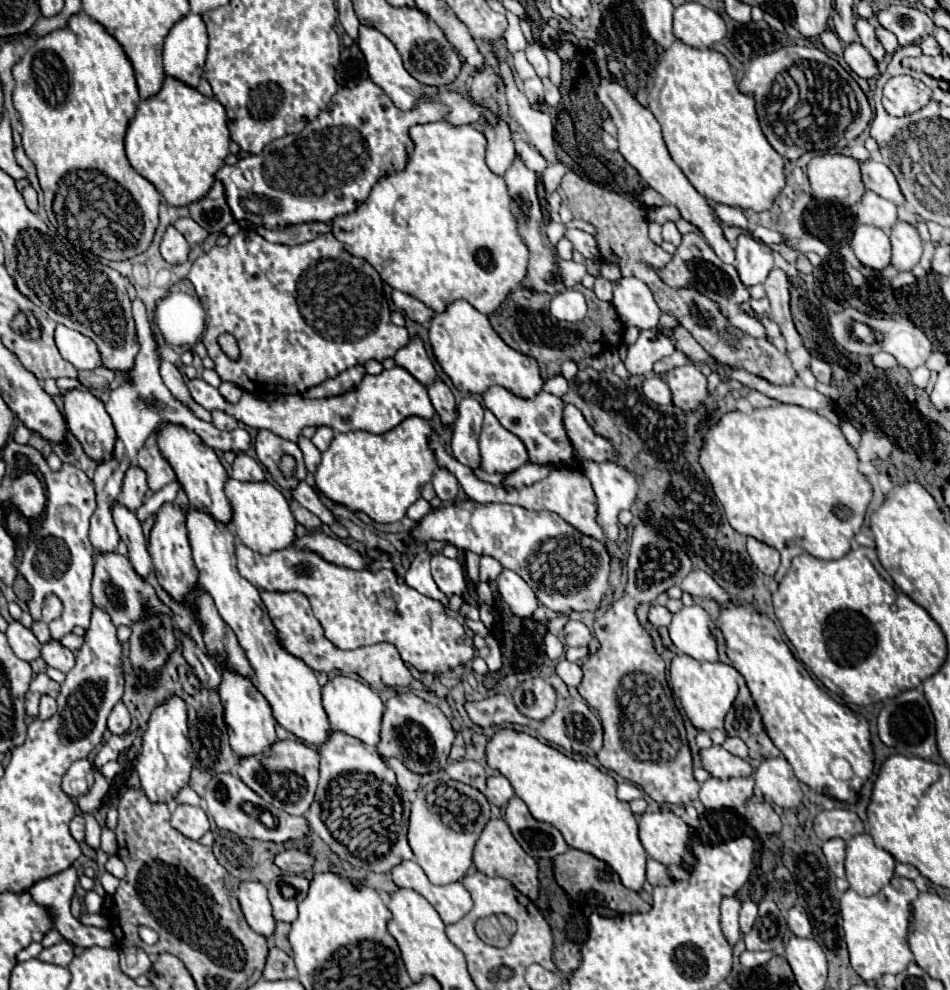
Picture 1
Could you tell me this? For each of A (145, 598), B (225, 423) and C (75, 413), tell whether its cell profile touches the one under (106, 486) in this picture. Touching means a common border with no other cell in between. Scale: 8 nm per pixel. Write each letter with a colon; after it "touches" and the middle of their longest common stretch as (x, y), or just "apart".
A: touches (104, 552)
B: touches (222, 429)
C: touches (114, 431)

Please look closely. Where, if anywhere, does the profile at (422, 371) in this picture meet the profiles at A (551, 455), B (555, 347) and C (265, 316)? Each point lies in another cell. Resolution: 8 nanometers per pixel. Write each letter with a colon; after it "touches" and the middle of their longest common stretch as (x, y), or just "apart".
A: apart
B: apart
C: touches (401, 347)

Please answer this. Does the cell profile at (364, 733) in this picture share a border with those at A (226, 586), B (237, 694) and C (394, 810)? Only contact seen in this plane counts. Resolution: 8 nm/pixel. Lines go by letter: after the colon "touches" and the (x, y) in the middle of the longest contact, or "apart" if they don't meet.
A: touches (324, 709)
B: apart
C: touches (354, 737)

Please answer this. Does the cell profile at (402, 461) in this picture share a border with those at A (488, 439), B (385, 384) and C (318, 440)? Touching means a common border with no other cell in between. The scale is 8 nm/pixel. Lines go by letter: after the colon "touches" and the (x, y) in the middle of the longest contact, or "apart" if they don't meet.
A: apart
B: touches (385, 431)
C: touches (329, 443)

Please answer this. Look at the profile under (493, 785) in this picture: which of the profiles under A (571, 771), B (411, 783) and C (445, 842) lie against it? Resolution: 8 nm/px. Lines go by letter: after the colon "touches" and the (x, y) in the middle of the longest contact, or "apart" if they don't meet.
A: touches (508, 781)
B: apart
C: touches (487, 799)

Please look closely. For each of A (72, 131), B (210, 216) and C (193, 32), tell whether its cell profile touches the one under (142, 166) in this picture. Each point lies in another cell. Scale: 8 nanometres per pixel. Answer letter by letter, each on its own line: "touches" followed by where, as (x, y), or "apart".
A: touches (130, 162)
B: touches (204, 196)
C: touches (181, 81)

